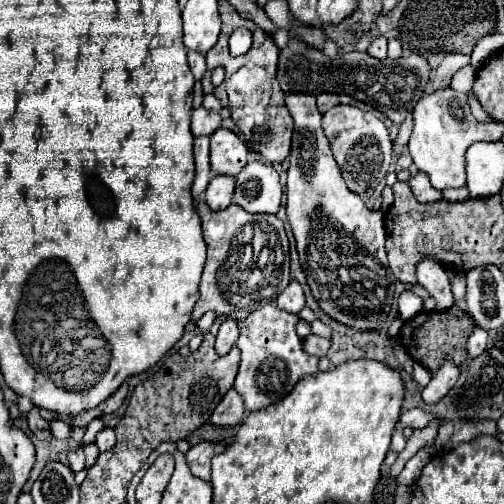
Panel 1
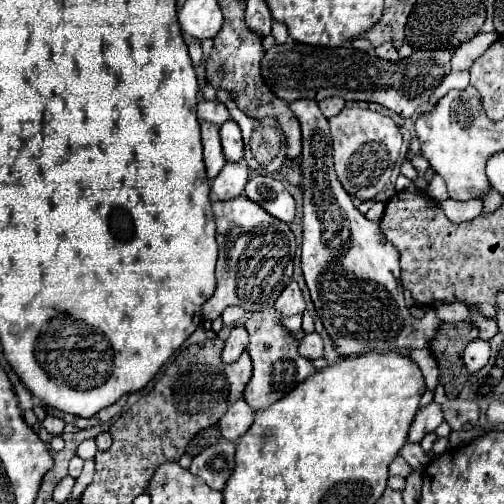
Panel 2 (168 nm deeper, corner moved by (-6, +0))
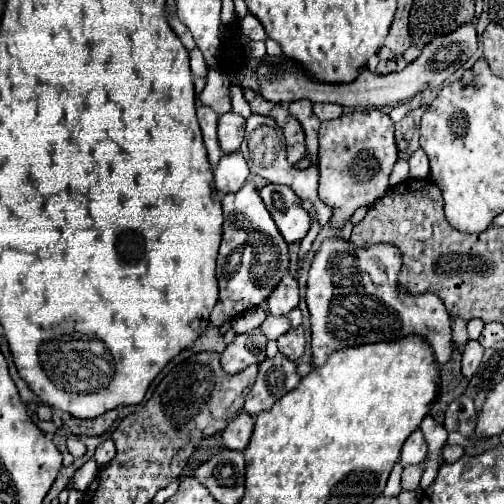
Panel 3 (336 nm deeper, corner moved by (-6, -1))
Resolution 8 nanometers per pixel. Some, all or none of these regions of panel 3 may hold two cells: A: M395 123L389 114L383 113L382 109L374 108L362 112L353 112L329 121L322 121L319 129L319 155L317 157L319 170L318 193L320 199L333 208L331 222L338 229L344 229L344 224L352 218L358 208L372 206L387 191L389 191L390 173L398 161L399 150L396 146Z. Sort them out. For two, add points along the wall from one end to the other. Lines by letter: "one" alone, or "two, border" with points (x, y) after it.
A: one

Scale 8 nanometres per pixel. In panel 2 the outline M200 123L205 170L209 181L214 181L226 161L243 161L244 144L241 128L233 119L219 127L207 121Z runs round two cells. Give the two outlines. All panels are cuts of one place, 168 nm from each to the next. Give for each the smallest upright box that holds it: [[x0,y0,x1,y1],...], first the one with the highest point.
[[219,119,244,162],[200,121,227,181]]

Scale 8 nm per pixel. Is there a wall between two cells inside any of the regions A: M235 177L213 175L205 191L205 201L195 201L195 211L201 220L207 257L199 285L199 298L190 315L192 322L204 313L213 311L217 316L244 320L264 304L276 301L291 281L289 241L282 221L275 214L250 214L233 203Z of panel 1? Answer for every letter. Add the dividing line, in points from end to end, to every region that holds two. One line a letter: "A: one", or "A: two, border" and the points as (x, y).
A: two, border (205, 200), (205, 203), (214, 211), (224, 209), (232, 203)

